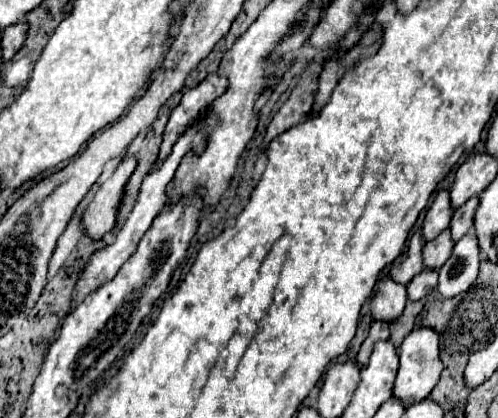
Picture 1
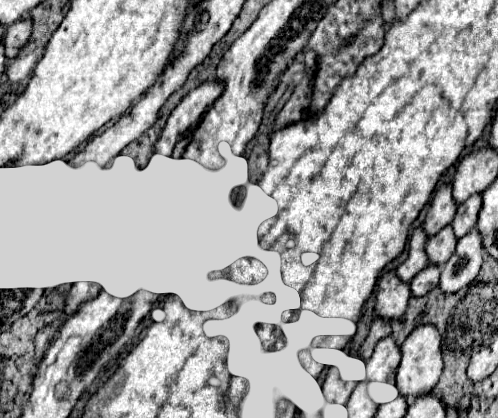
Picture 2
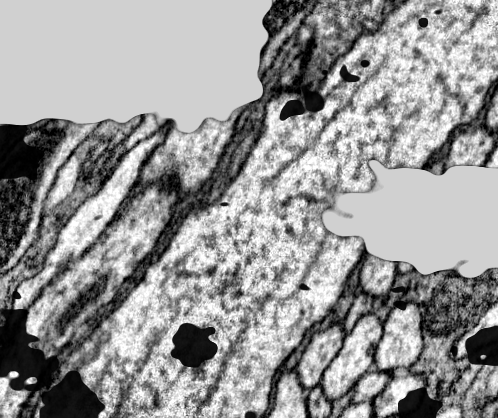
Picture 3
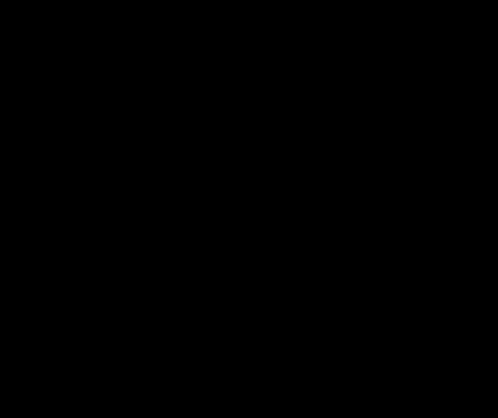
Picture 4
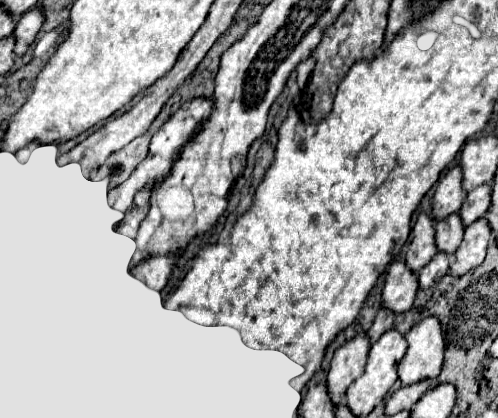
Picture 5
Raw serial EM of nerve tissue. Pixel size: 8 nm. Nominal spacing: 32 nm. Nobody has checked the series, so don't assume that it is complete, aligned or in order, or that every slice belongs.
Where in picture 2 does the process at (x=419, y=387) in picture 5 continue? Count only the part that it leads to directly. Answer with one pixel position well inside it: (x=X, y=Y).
(x=395, y=407)

